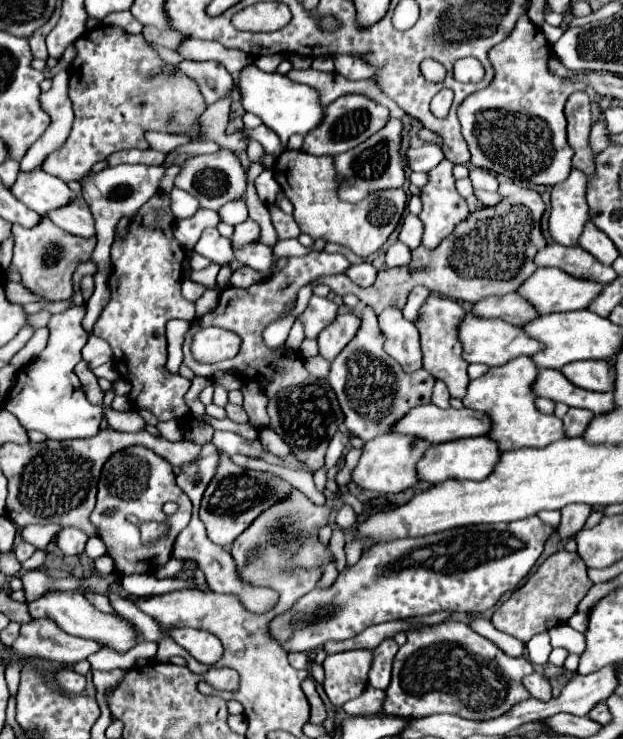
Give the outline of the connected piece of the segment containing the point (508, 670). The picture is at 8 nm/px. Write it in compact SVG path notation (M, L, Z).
M450 620L424 626L424 630L408 630L406 636L406 644L400 646L394 658L384 714L400 718L456 714L468 720L486 720L506 714L516 702L530 696L522 686L522 678L534 672L532 664L526 658L506 656L468 624Z

